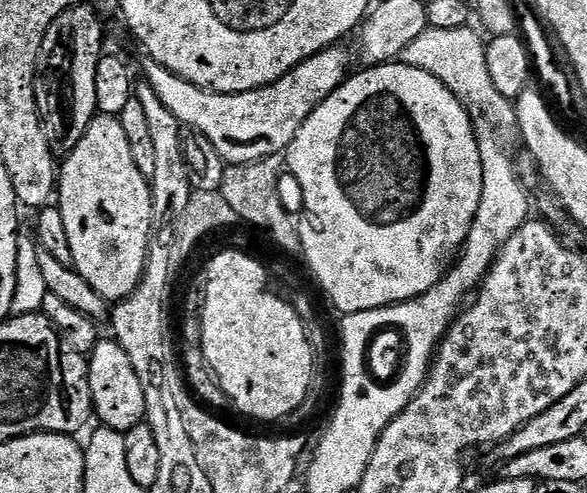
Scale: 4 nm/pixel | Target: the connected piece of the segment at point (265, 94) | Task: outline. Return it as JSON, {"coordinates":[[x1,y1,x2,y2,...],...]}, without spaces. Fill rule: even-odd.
{"coordinates":[[340,46,324,48,309,60,294,66,274,83,249,92,225,94,195,88,155,62,148,62,144,72,148,75,146,84,185,129,190,128,188,130,193,133,205,136,228,164,249,164,264,156,283,153,320,101,344,83,350,69,348,56,342,49]]}

